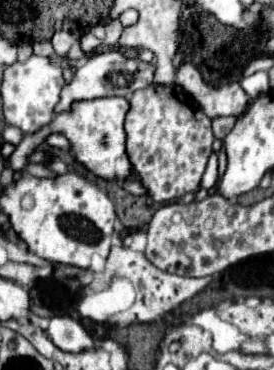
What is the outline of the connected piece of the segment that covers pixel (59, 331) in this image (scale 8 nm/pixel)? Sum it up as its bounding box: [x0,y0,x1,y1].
[47,317,95,353]

